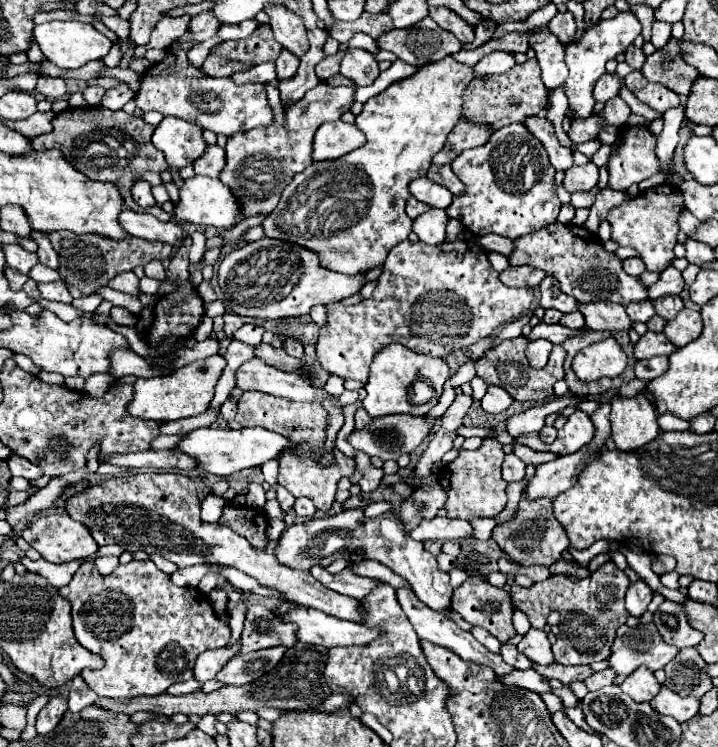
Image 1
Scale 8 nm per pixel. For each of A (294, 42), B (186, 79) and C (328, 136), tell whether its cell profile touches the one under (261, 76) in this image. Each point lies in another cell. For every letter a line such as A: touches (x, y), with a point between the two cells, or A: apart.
A: apart
B: touches (246, 82)
C: apart

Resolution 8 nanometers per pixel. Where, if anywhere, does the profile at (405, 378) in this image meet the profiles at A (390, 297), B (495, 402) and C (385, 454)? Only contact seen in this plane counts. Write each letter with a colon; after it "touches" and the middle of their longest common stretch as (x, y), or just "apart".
A: touches (407, 348)
B: apart
C: touches (399, 413)

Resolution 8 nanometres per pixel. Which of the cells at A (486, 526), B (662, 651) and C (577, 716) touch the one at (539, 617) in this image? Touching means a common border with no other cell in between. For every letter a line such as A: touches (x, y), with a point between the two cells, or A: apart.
A: apart
B: touches (613, 640)
C: apart

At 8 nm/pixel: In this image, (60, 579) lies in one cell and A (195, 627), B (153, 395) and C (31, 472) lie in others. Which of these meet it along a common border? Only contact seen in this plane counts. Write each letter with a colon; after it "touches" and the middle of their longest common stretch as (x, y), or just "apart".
A: touches (72, 576)
B: apart
C: apart

